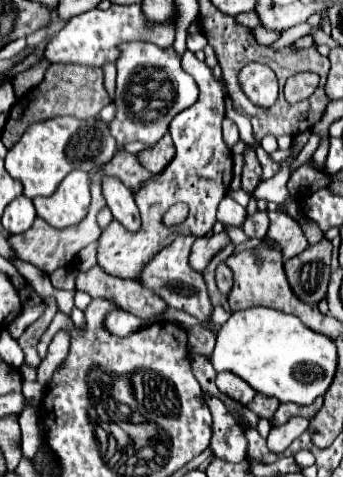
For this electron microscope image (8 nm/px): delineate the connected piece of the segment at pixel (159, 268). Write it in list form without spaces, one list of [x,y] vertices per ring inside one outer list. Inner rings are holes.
[[[191,235],[189,237],[177,237],[151,263],[147,263],[147,267],[141,273],[141,283],[145,287],[149,287],[151,291],[155,291],[169,307],[181,309],[181,311],[185,311],[185,313],[189,313],[201,321],[209,321],[213,305],[209,301],[203,277],[201,277],[201,273],[197,273],[189,267],[189,251],[191,251],[193,243],[195,243],[195,237],[191,237]]]

